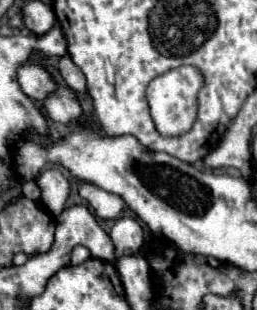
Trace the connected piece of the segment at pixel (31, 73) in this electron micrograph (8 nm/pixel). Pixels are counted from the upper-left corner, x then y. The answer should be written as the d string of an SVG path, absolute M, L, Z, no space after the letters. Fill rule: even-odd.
M23 64L17 68L17 80L21 90L31 100L43 100L47 94L51 94L57 84L51 80L51 74L39 66L39 64Z

